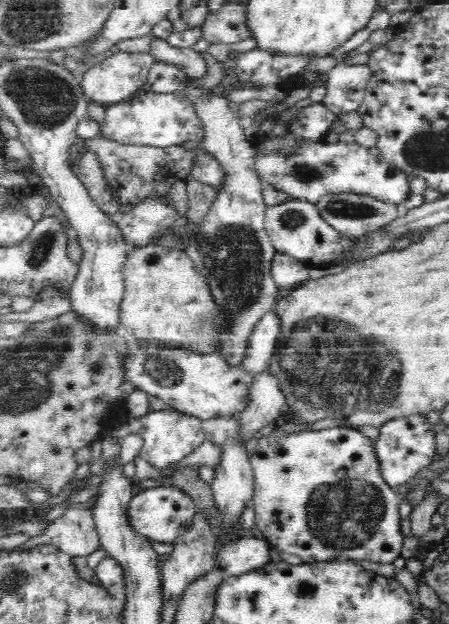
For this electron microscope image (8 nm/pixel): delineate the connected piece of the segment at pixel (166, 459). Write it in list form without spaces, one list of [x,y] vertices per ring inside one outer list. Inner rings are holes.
[[[169,409],[167,412],[150,412],[147,416],[137,419],[128,418],[125,424],[119,425],[117,429],[108,430],[107,433],[112,437],[121,439],[124,435],[141,432],[143,434],[144,444],[139,457],[143,461],[147,461],[158,473],[165,471],[165,469],[173,469],[183,459],[187,459],[197,447],[201,447],[205,443],[205,438],[202,434],[203,431],[201,431],[201,424],[199,420],[187,418]]]

